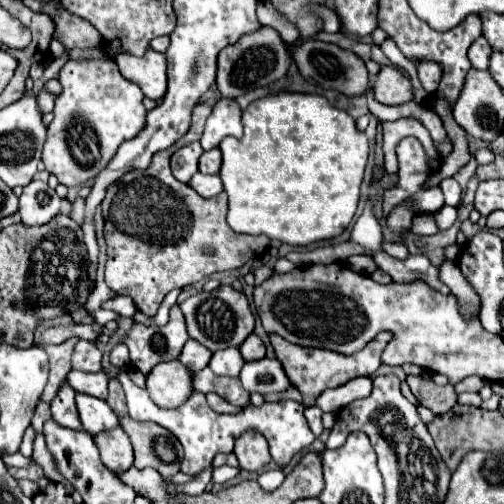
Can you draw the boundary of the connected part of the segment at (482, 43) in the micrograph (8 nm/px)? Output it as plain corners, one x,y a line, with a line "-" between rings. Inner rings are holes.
479,36
473,44
471,44
471,48
469,48
469,60
471,60
471,66
473,68
477,68
477,70
487,70
489,68
489,56
491,56
491,46
489,46
489,42
483,38
483,36

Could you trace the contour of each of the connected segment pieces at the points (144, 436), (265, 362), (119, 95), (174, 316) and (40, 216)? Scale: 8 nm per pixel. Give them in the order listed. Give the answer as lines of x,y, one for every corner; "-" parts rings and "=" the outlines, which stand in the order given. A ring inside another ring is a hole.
109,378
109,398
107,398
107,404
113,408
113,412
117,414
119,418
119,424
121,428
127,432
127,436
131,438
131,444
135,448
135,468
155,468
165,480
171,480
177,472
179,472
179,462
183,460
183,448
179,446
179,440
169,432
165,430
163,426
159,424
153,424
153,422
135,422
129,414
127,414
127,406
125,406
125,394
123,394
123,388
121,384
117,382
117,378
=
269,358
245,362
239,378
247,392
259,392
259,394
283,392
291,386
289,378
283,374
281,362
=
69,60
61,68
59,82
63,86
63,92
57,96
57,102
55,102
55,110
53,110
55,118
49,124
47,142
43,148
43,162
45,162
45,168
51,174
55,174
61,184
81,186
89,182
91,178
95,178
107,166
107,162
115,156
117,148
125,140
135,138
143,130
147,110
143,106
143,92
139,90
139,86
125,80
119,74
117,64
113,60
83,60
83,62
=
175,304
165,326
145,326
135,322
125,334
123,344
129,348
129,364
147,376
159,362
179,358
187,340
189,334
185,330
185,318
179,304
=
33,180
19,196
19,214
25,226
39,226
59,214
61,198
43,180

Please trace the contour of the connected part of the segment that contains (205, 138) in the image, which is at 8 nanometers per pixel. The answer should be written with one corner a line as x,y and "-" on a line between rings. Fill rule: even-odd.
221,98
207,118
205,132
201,136
201,146
203,150
211,150
217,148
225,136
239,136
239,134
243,134
241,108
235,100

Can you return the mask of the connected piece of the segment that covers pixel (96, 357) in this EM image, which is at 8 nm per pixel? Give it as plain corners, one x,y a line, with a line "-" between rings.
79,340
73,350
73,370
81,372
99,372
101,370
101,350
95,342

